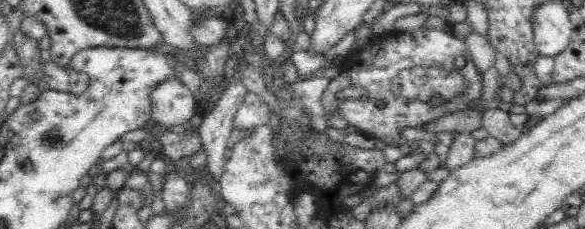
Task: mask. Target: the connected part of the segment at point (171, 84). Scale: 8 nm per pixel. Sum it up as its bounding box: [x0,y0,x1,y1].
[150,77,197,127]

